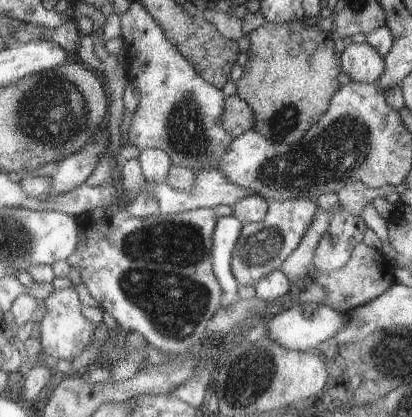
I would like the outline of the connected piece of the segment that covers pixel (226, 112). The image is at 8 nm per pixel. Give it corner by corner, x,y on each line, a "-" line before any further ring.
228,96
223,101
219,124
231,139
252,130
253,123
251,109
238,96

